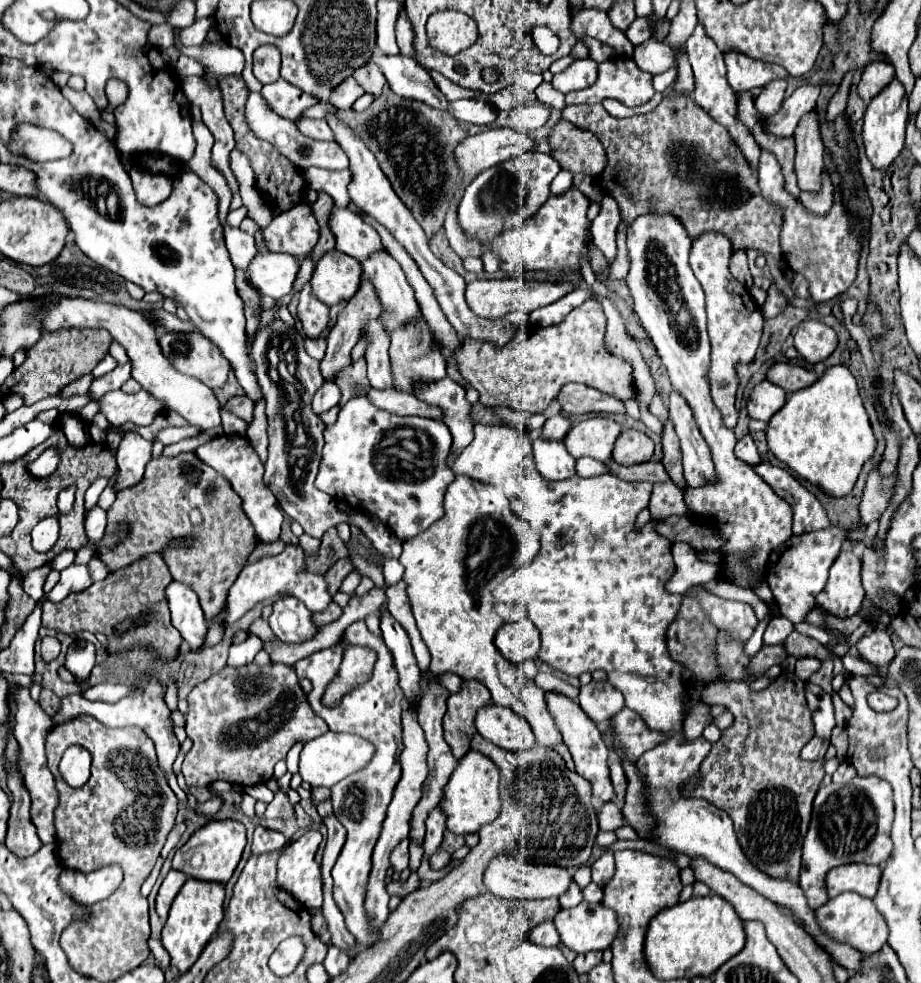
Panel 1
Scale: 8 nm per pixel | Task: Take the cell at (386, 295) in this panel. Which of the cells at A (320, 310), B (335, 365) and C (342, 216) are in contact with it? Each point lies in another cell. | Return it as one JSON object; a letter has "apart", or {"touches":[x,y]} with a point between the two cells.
{"A":"apart","B":{"touches":[377,294]},"C":{"touches":[371,253]}}

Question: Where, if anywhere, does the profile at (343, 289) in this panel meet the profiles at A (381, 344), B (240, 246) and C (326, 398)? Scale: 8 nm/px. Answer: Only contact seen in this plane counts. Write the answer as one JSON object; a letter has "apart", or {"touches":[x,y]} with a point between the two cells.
{"A":"apart","B":"apart","C":"apart"}

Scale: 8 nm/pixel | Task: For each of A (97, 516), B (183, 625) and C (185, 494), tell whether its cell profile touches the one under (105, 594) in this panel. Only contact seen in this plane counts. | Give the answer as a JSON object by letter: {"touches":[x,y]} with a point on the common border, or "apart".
{"A":"apart","B":{"touches":[170,612]},"C":{"touches":[146,556]}}

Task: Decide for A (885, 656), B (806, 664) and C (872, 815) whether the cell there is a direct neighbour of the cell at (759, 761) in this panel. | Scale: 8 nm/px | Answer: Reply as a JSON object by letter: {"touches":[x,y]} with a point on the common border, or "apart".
{"A":"apart","B":{"touches":[799,677]},"C":{"touches":[806,832]}}

